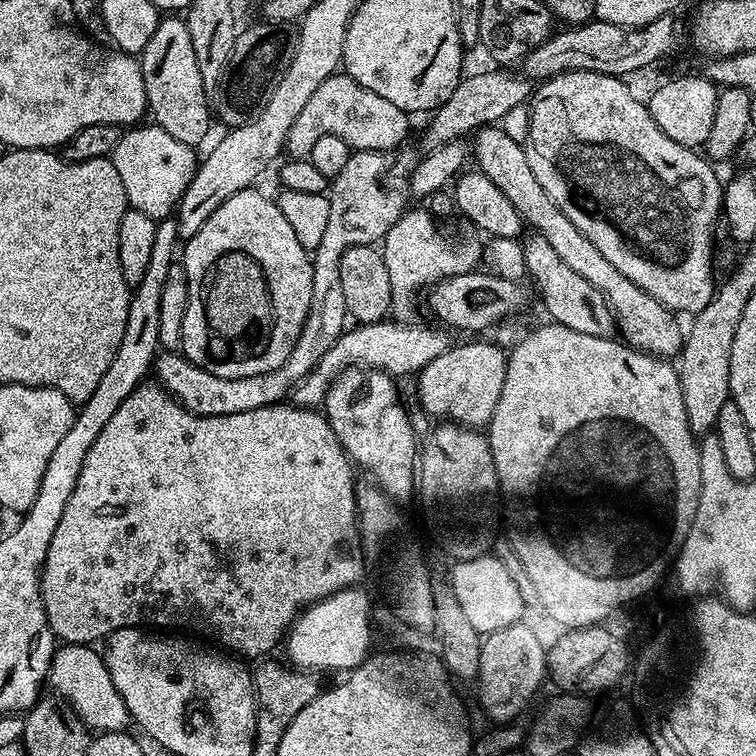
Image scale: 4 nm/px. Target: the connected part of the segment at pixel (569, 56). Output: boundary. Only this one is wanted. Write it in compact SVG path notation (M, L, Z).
M669 14L654 18L654 22L645 28L627 28L593 18L586 24L565 27L565 32L553 31L548 40L542 42L542 46L530 50L530 54L524 56L523 75L532 82L543 82L563 72L597 72L628 78L631 72L640 72L643 68L658 63L663 56L670 55L683 40L685 43L686 24L678 17L679 15Z

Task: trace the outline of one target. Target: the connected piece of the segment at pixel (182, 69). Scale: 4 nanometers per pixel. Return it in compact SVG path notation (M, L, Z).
M180 18L161 19L158 30L154 30L138 59L151 119L166 130L166 134L178 138L178 142L200 146L212 128L212 120L214 124L214 112L210 107L209 89L202 82L202 74L198 74L198 61L194 59L187 23Z

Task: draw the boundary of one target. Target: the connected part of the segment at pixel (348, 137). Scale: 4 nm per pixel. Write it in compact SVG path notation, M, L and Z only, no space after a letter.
M337 74L326 78L314 90L310 102L306 102L302 114L290 126L286 152L292 158L307 158L314 142L322 138L322 134L334 134L334 138L342 138L346 146L358 152L391 152L399 149L400 144L408 136L409 113L402 111L394 102L374 94L374 90L366 90L354 78L347 74Z

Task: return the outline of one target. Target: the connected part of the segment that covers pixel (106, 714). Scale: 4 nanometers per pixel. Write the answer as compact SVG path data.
M64 644L57 647L56 655L48 671L47 683L59 699L71 704L76 713L84 719L89 729L97 733L122 732L129 727L130 717L122 694L110 678L105 657L96 653L95 647L87 644Z

